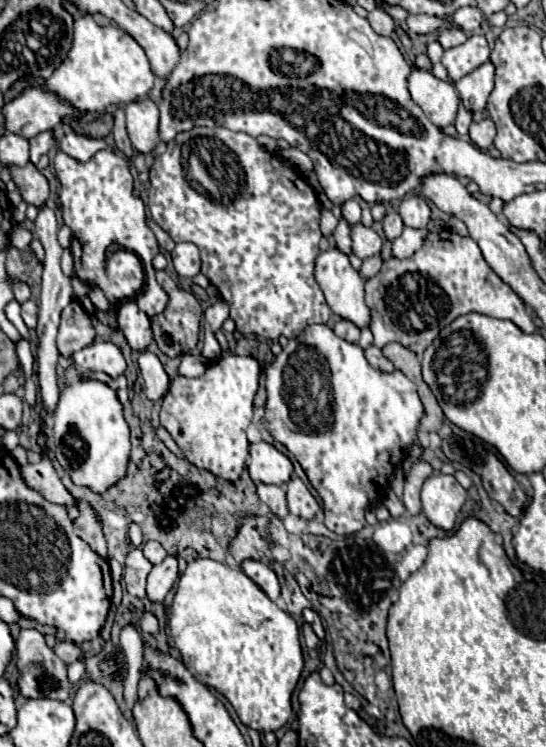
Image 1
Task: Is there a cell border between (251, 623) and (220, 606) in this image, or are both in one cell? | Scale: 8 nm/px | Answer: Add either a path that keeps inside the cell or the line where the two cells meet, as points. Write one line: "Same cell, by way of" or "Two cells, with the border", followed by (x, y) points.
Same cell, by way of (239, 604)

